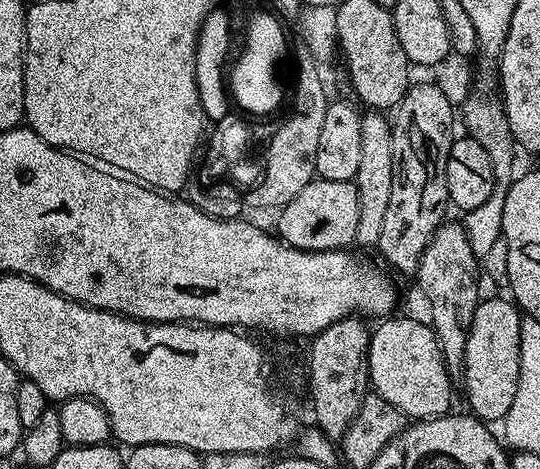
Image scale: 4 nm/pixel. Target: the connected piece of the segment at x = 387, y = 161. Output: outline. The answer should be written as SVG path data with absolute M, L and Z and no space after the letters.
M369 111L361 118L363 123L363 144L361 161L355 178L359 195L359 227L355 231L355 245L358 250L372 250L379 243L379 234L383 232L383 218L387 216L387 203L391 200L393 182L393 160L395 143L390 118L381 111Z

